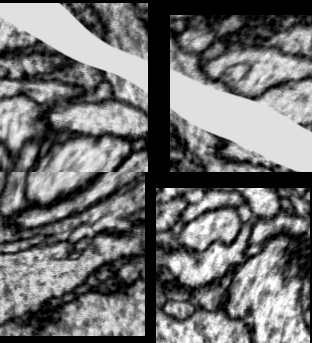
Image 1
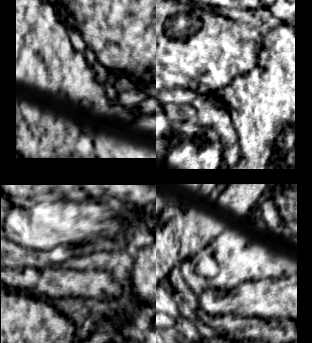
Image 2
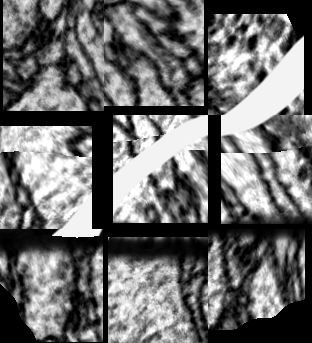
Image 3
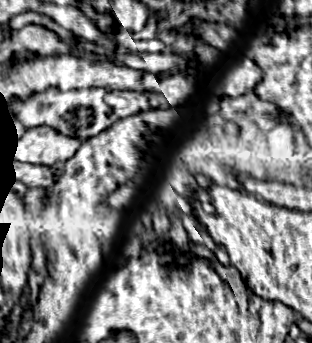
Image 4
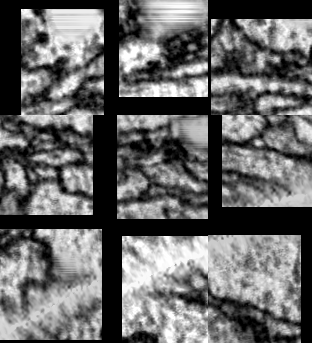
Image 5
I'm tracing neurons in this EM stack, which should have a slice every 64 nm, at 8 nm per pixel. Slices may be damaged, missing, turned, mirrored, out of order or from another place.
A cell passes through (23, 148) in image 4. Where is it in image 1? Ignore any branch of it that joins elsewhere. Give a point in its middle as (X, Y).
(305, 102)

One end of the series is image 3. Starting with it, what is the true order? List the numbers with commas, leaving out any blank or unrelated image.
3, 5, 1, 2, 4

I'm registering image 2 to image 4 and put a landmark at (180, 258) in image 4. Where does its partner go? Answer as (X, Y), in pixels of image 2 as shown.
(135, 82)

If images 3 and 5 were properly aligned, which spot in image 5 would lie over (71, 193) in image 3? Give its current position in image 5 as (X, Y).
(128, 254)

